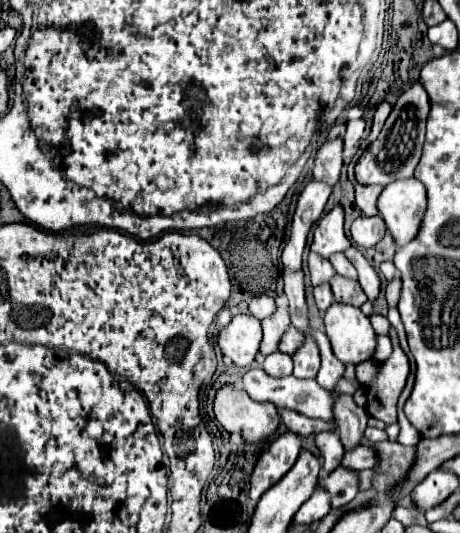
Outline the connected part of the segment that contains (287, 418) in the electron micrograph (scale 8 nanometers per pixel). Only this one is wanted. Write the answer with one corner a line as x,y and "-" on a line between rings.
290,409
282,411
282,423
286,425
286,429
290,433
296,433
300,437
308,437
310,433
320,433
320,431
328,431
328,425
324,425
324,421
314,421
310,417
304,417
300,413
292,413

